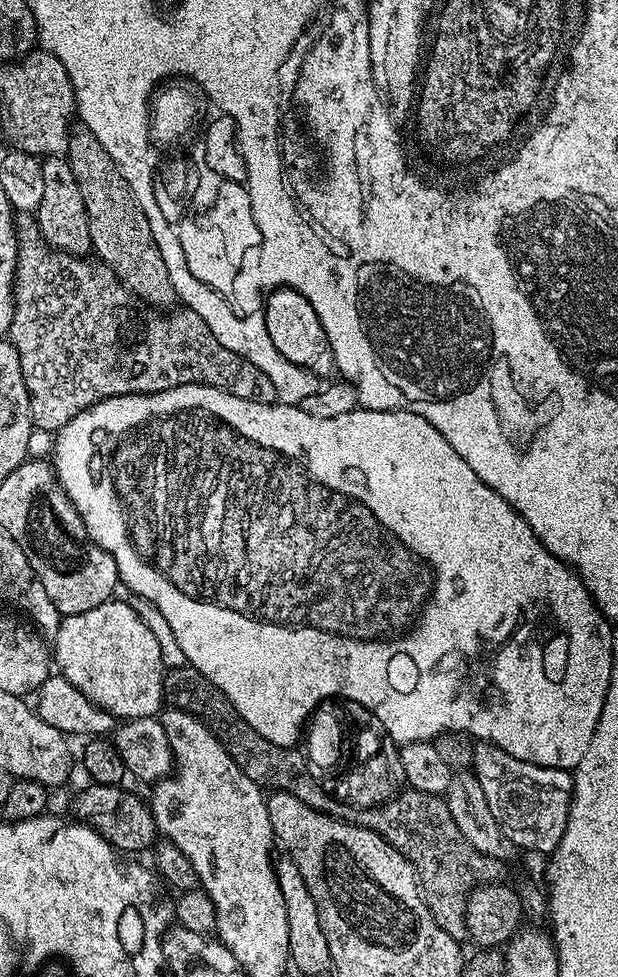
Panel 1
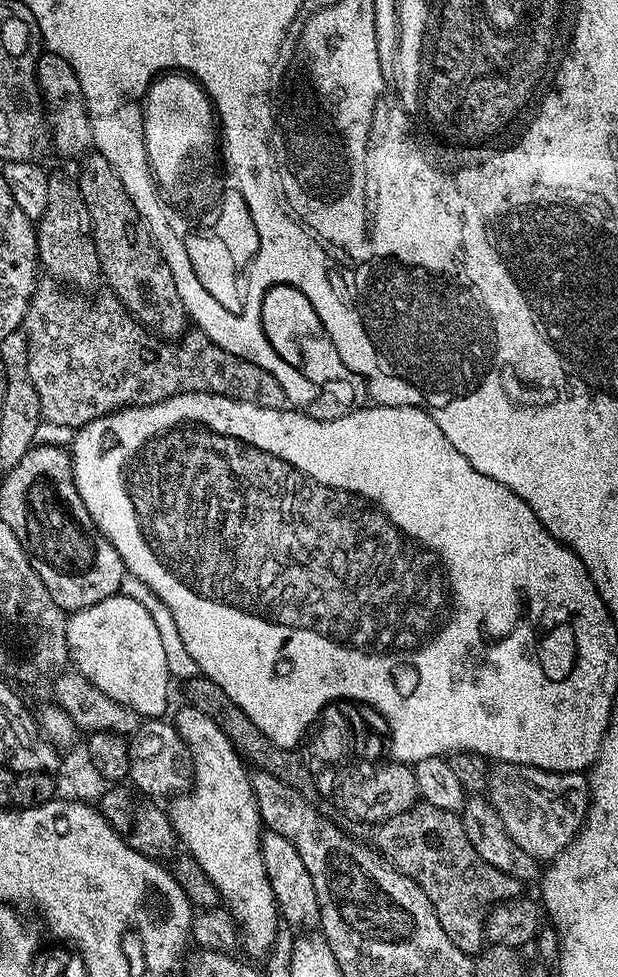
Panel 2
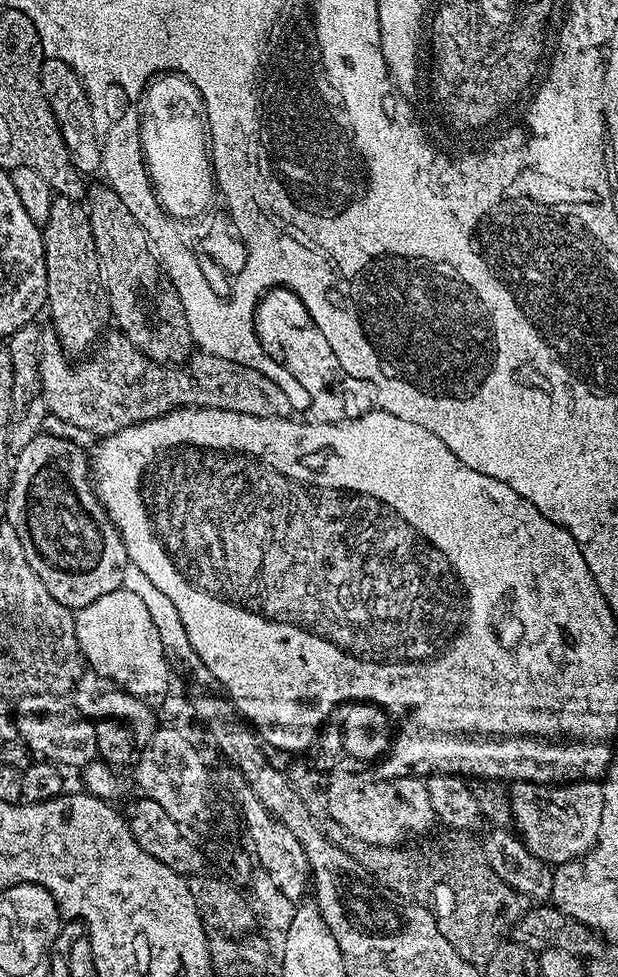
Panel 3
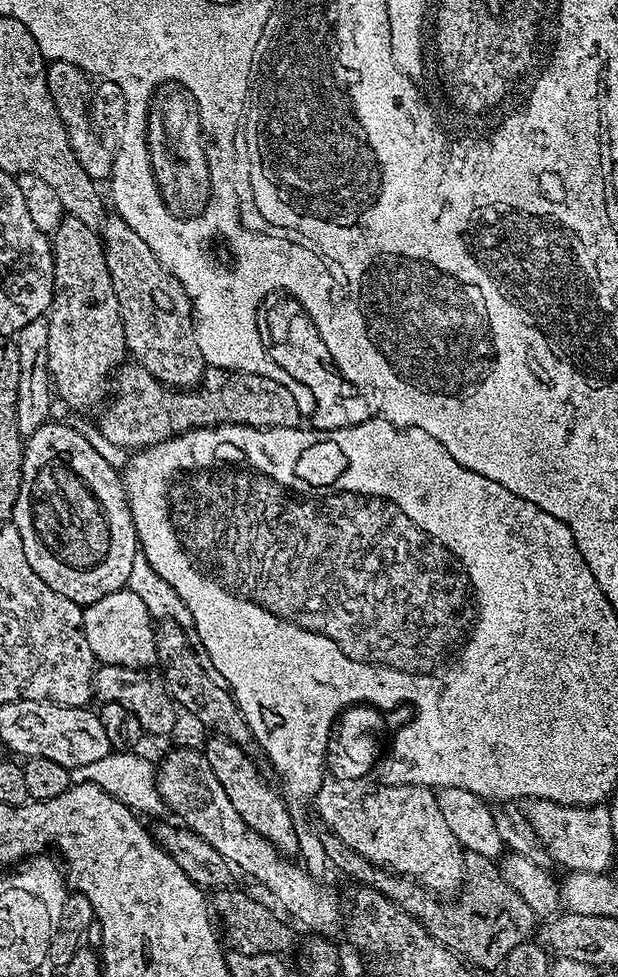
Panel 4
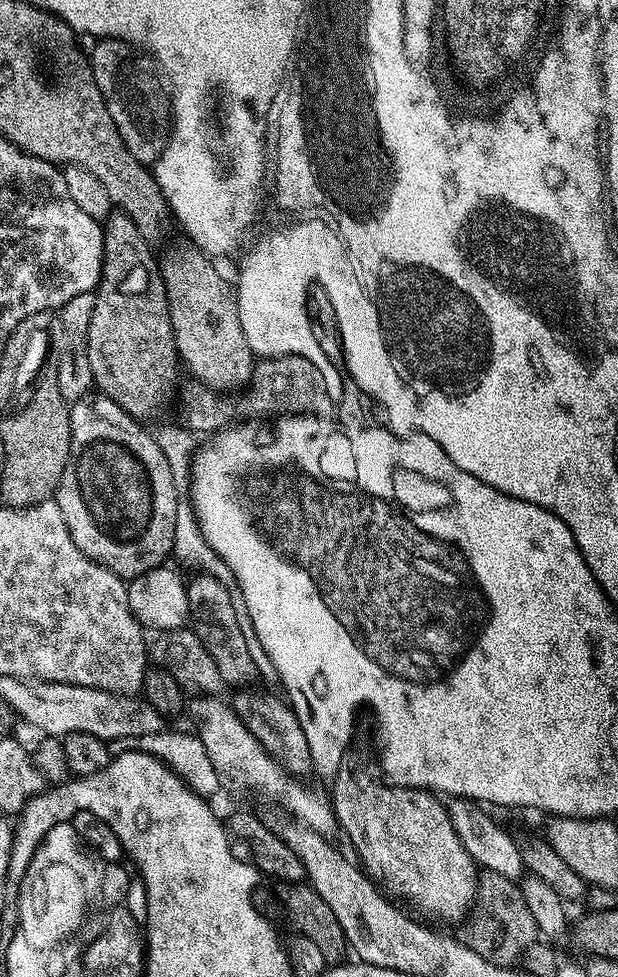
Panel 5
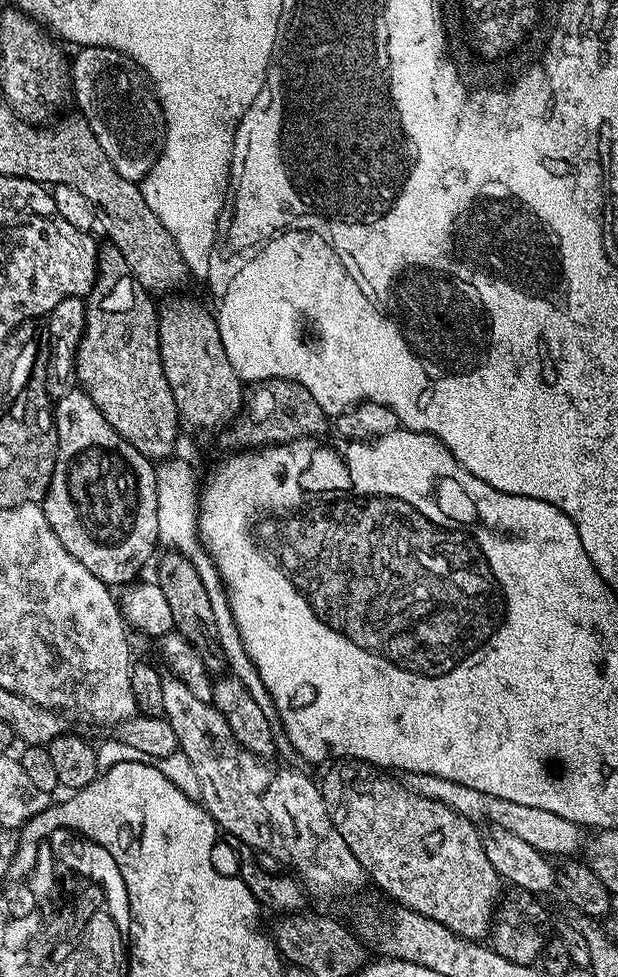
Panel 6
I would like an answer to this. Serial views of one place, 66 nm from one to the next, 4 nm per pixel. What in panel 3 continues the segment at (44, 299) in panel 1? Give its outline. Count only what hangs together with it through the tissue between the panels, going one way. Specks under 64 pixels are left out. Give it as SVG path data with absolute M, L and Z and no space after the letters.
M41 331L42 394L49 413L72 428L81 428L95 438L103 438L126 426L165 416L174 406L234 410L258 418L293 415L290 398L286 398L282 386L270 382L266 374L254 370L250 364L239 364L215 352L201 351L183 367L165 366L139 352L123 332L113 333L91 355L81 359L84 360L81 364L71 364L69 353L60 345L55 331Z

